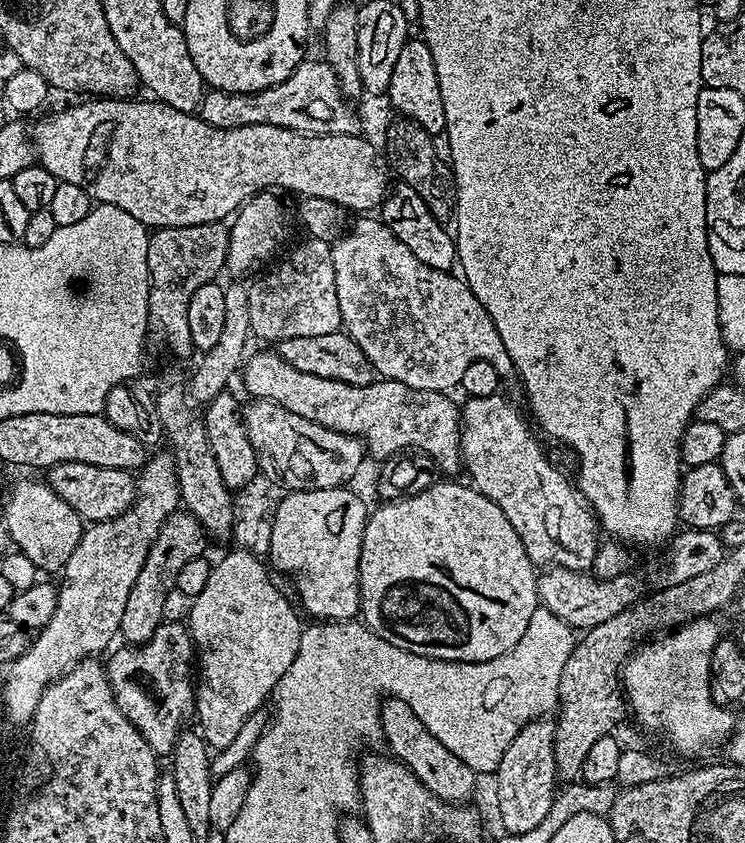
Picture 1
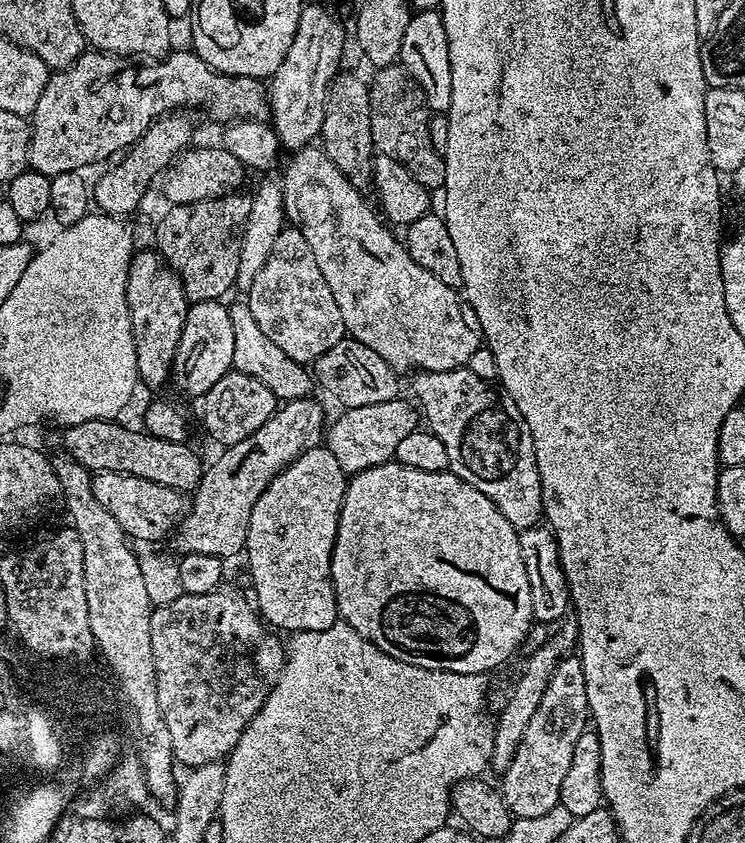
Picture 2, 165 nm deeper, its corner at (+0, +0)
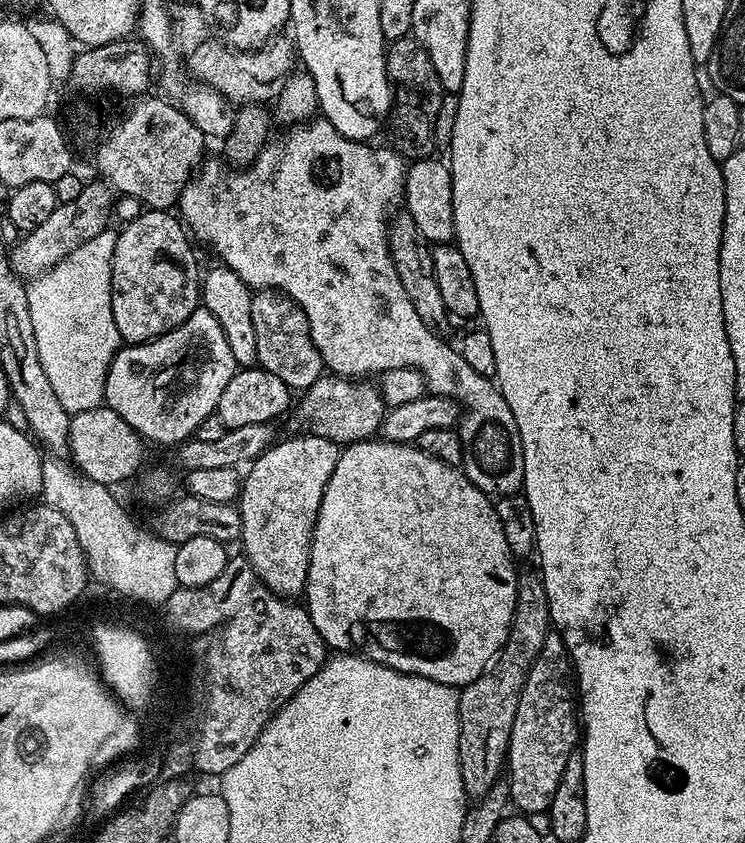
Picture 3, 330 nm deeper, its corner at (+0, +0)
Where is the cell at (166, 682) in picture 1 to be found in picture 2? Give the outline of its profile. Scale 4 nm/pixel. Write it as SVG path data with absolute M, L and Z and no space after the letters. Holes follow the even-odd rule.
M223 583L219 589L208 594L182 594L170 603L157 605L153 607L150 618L150 642L155 662L156 685L159 690L158 706L164 715L166 730L170 730L170 746L175 763L180 766L185 764L184 768L188 770L200 767L204 763L219 761L234 750L234 746L242 738L242 730L246 730L254 713L264 705L264 699L268 697L273 682L279 676L281 669L284 668L286 659L285 645L282 640L279 640L281 637L265 624L251 601L249 599L247 601L236 587L228 583Z

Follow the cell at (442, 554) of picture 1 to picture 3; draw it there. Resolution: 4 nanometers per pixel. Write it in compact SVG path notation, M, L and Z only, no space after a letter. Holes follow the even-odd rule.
M383 438L359 440L341 451L338 466L334 466L334 474L330 474L330 482L326 482L322 506L318 510L318 518L312 531L308 577L302 600L318 634L329 649L340 654L359 654L368 660L384 664L387 668L430 678L445 686L463 686L477 680L488 669L508 640L516 601L518 571L516 572L515 563L517 561L506 542L506 534L502 534L502 522L498 522L495 503L487 492L478 490L478 486L474 486L474 482L470 482L468 475L457 465L430 458L430 454L417 448L415 443L399 444Z

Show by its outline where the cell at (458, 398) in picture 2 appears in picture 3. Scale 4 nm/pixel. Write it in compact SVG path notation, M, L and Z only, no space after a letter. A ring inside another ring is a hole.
M313 118L303 124L298 124L287 129L288 137L284 145L279 148L275 142L269 143L260 152L260 157L249 168L243 170L229 170L219 159L205 159L198 171L188 179L188 185L180 191L178 201L179 215L186 225L187 231L197 241L209 244L220 255L219 263L225 268L234 270L242 282L246 282L253 290L275 288L284 292L306 314L306 322L310 326L310 338L322 358L325 369L329 373L345 378L364 378L367 372L383 373L385 368L413 368L424 375L427 391L434 396L449 396L462 406L462 415L458 425L464 463L462 471L478 486L478 490L487 492L489 497L515 496L524 487L524 455L522 454L522 438L518 434L518 422L514 422L514 414L510 414L510 406L506 406L506 398L502 398L499 388L489 377L477 374L462 358L459 347L447 344L436 337L437 333L429 328L422 318L418 318L418 310L414 310L414 302L410 302L410 294L402 287L402 278L398 278L398 270L394 270L394 262L390 258L388 245L388 222L393 215L396 203L401 203L404 194L404 174L406 171L405 157L401 156L395 148L371 148L368 142L351 140L334 130L329 120Z

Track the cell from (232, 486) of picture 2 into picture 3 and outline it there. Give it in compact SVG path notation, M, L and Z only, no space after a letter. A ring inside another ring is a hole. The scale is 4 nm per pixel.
M325 374L315 380L309 388L303 389L300 400L300 420L304 423L303 431L315 437L321 436L341 446L356 444L359 440L371 440L381 431L386 415L384 393L379 387L364 384L360 378L345 378L335 374Z

